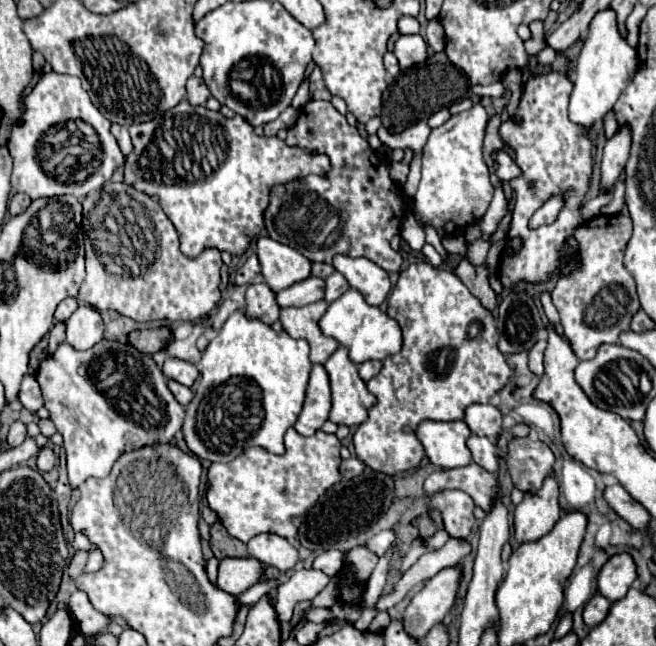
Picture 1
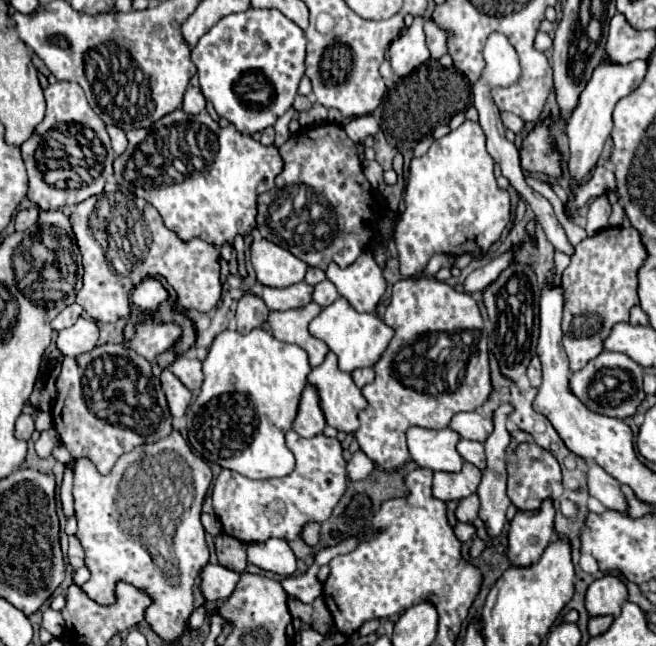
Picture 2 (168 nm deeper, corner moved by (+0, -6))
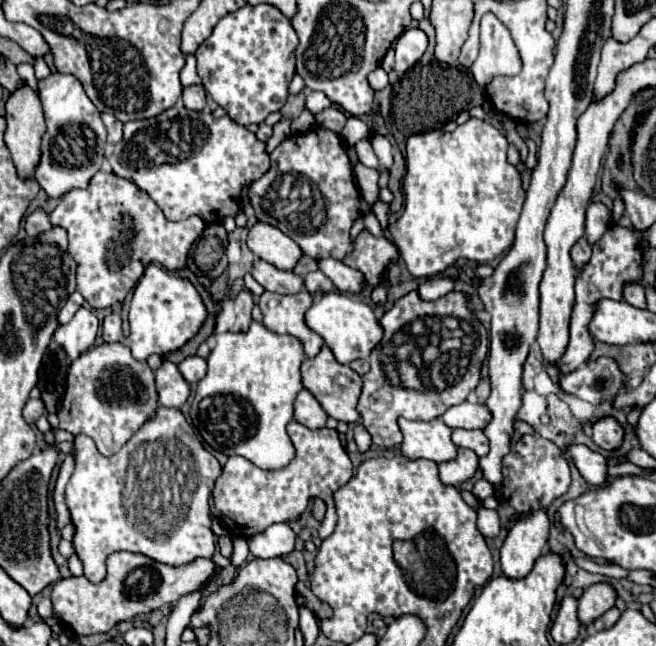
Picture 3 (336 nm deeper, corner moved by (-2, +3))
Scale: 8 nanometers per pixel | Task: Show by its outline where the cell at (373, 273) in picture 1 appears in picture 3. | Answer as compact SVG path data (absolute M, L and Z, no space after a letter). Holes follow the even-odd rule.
M322 258L322 260L318 260L318 268L344 294L354 294L356 290L360 290L364 286L364 280L360 278L360 272L352 270L350 266L344 266L344 262L340 262L340 260Z

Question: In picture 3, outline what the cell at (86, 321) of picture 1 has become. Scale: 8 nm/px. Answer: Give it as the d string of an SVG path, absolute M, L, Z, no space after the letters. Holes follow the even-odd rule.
M80 308L68 324L58 326L58 330L54 332L54 340L66 350L70 358L78 358L94 344L98 326L100 324L96 314L86 308Z

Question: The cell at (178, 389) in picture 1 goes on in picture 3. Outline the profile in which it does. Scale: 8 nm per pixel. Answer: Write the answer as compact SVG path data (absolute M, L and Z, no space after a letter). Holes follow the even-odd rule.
M164 360L162 366L156 370L156 390L158 402L168 408L180 408L190 394L188 382L182 378L178 366L170 360Z

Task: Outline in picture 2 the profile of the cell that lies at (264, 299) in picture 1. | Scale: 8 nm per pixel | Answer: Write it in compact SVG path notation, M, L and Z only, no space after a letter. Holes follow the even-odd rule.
M246 293L240 301L238 301L238 309L236 309L236 321L238 321L238 331L242 333L250 333L256 327L262 327L268 321L270 309L266 307L266 303L254 295L254 293Z

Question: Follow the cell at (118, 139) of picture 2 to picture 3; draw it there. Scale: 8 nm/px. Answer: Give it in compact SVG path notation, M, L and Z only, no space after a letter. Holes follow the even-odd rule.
M102 114L102 122L106 126L106 134L108 134L108 144L116 144L122 138L122 122L112 118L112 114Z

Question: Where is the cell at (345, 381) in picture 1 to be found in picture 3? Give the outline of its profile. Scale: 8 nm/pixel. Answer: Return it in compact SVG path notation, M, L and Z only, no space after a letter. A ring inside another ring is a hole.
M322 346L314 358L306 358L302 362L302 384L320 402L320 406L326 410L328 416L348 424L360 418L356 404L358 404L358 396L362 388L362 378L350 366L338 364L328 346Z

